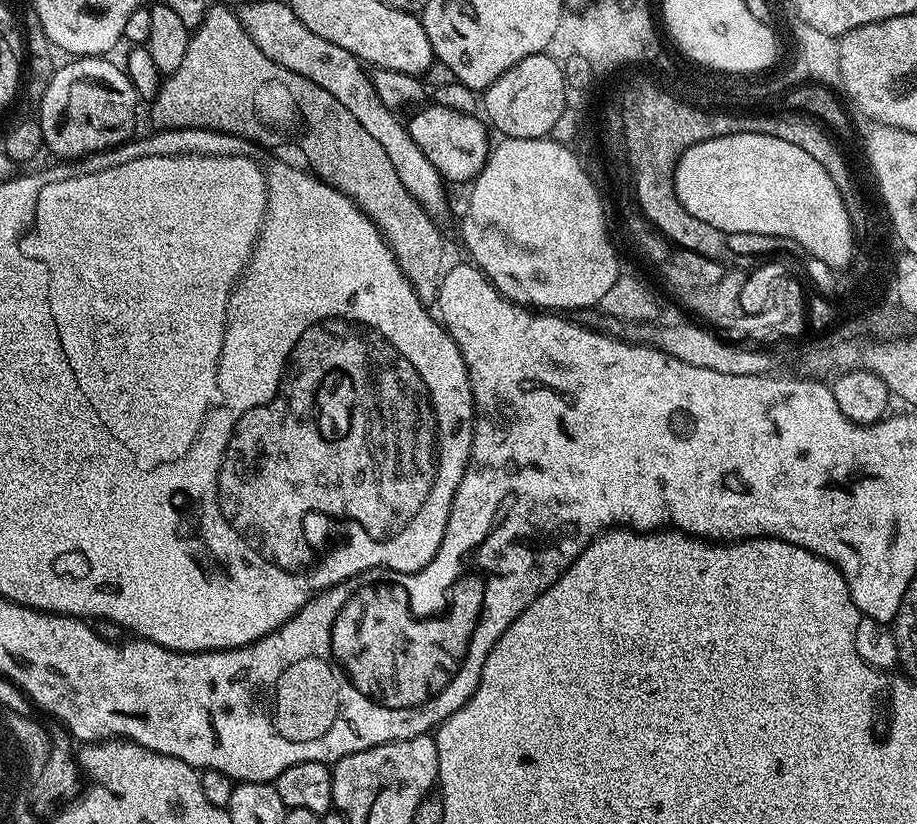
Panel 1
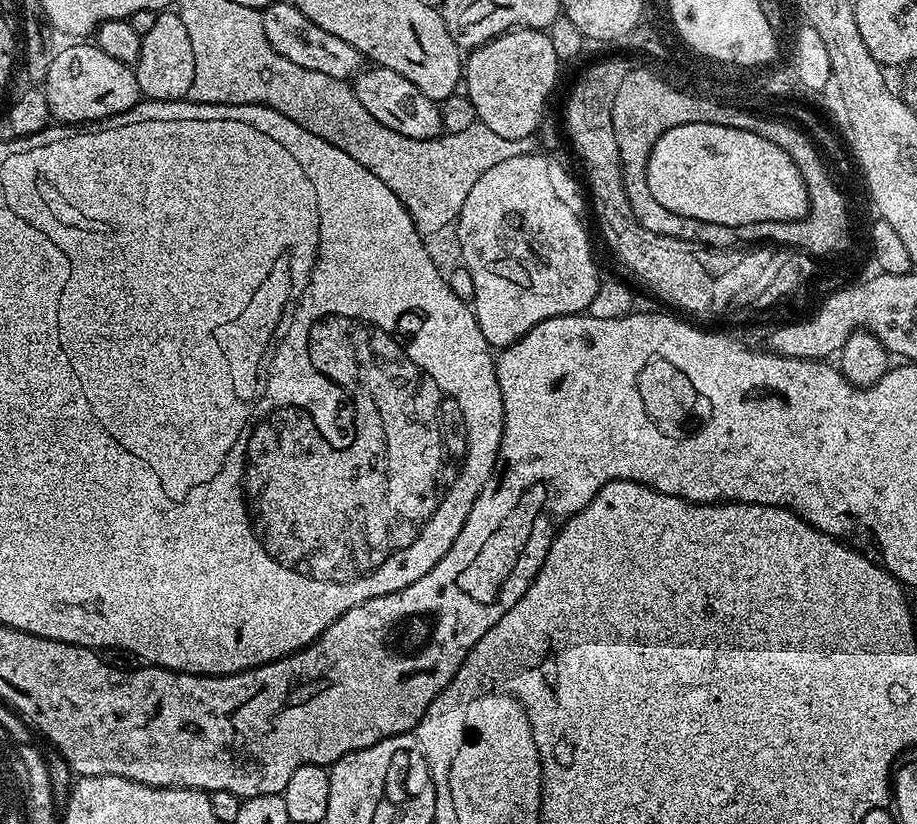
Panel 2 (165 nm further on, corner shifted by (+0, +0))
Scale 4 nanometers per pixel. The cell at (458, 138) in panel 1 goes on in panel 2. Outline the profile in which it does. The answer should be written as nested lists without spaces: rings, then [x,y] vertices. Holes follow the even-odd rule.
[[[368,66],[361,70],[351,81],[354,94],[373,118],[378,118],[382,126],[394,130],[394,134],[406,134],[408,138],[434,139],[441,135],[440,105],[426,98],[410,78],[402,78],[389,68]]]

